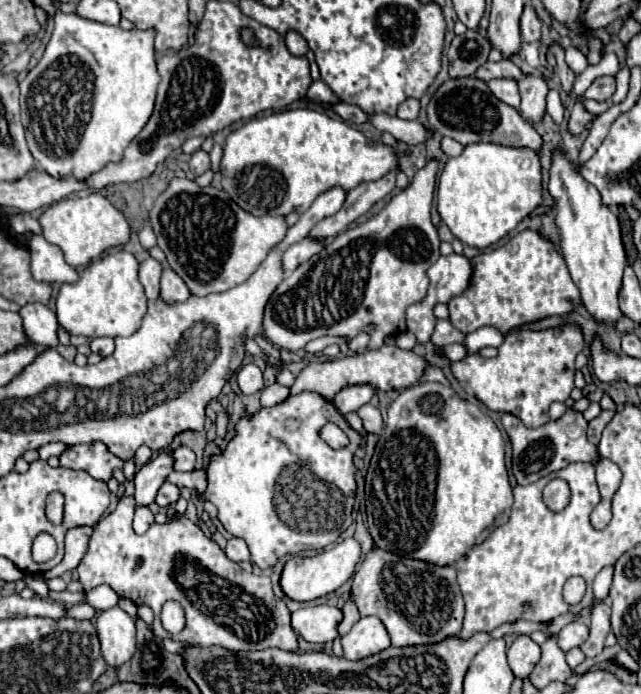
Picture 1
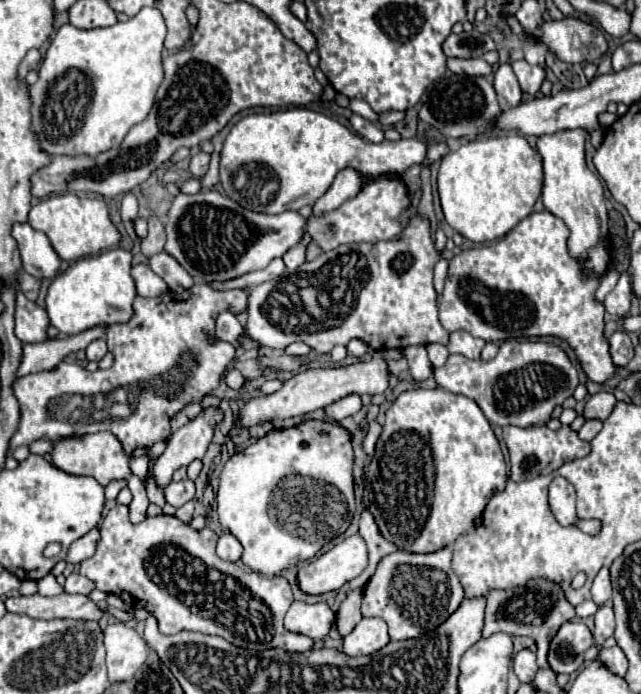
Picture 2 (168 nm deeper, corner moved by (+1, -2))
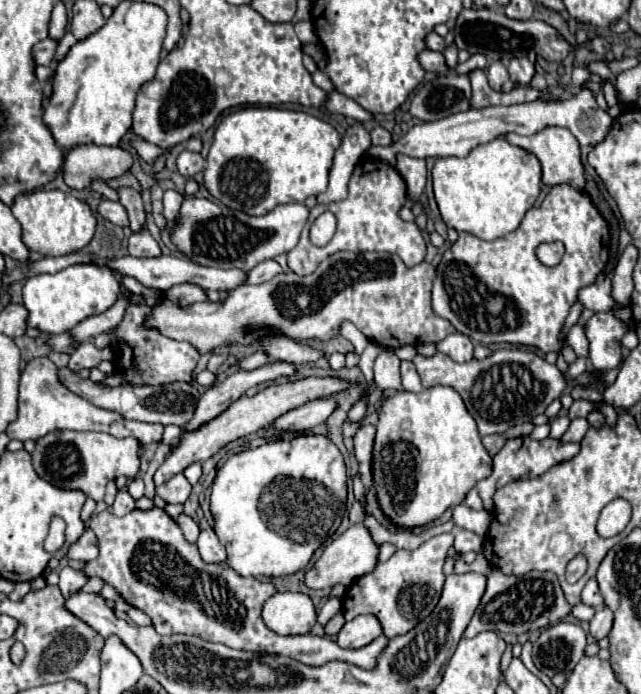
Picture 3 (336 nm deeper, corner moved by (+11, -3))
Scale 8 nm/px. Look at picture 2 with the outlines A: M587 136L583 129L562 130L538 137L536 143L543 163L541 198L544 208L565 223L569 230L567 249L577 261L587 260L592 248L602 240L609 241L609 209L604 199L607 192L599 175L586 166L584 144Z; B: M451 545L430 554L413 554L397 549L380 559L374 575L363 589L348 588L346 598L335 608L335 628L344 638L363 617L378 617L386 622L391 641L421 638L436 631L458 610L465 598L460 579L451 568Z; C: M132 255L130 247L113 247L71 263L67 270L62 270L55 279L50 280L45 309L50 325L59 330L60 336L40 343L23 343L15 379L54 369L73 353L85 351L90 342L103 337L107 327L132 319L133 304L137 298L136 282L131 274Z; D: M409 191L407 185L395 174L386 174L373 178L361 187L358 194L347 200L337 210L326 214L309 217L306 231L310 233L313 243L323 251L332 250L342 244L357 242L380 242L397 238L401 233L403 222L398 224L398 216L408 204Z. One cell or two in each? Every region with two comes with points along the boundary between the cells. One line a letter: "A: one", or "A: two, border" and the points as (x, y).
A: one
B: two, border (363, 589), (360, 602), (362, 617)
C: two, border (106, 327), (98, 325), (78, 333), (60, 336)
D: one

